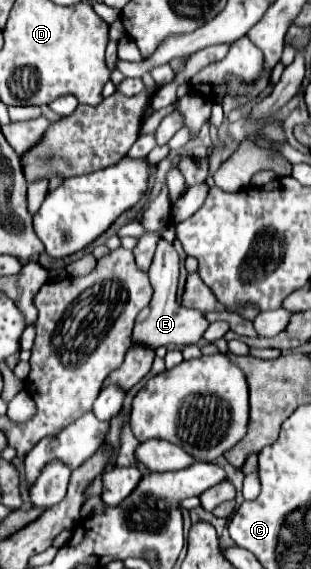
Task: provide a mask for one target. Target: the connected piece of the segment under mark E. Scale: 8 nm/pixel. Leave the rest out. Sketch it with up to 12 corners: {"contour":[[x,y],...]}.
{"contour":[[159,241],[153,299],[131,341],[143,347],[199,343],[209,321],[177,303],[180,261]]}

